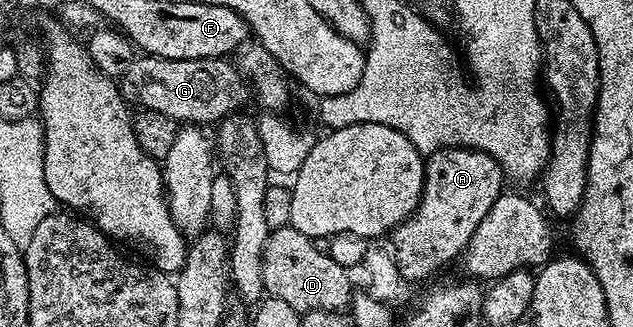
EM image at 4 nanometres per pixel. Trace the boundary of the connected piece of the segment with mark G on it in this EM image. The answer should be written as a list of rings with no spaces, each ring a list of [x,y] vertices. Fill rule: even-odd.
[[[141,54],[119,78],[121,95],[130,105],[153,114],[167,114],[185,126],[216,125],[227,116],[240,113],[251,100],[251,85],[236,63],[215,60],[176,60]]]

